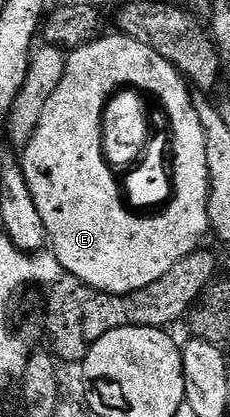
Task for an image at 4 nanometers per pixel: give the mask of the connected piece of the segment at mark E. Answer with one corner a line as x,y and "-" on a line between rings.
113,36
102,37
99,41
91,39
67,56
64,79
60,79
60,87
52,91
52,99
48,99
48,107
44,107
44,115
40,115
40,123
32,139
21,150
20,164
24,179
32,191
32,199
36,199
36,211
40,211
40,219
44,219
49,248
54,248
59,263
66,268
63,270
69,276
105,293
131,293
168,275
168,271
172,271
180,259
195,252
203,244
202,236
211,232
208,219
209,191
206,187
194,189
194,176
198,171
200,173
200,163
205,159
204,128
197,117
191,90
186,90
187,82
183,75
160,54
152,51
152,47
136,43
136,39
131,37

